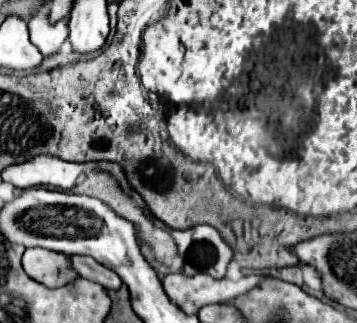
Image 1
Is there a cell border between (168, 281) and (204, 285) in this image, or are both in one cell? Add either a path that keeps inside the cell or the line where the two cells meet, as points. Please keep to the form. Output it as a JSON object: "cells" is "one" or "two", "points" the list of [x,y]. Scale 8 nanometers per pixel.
{"cells":"one","points":[[186,285]]}

